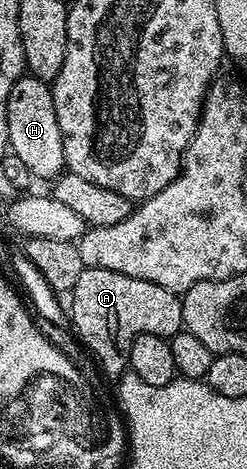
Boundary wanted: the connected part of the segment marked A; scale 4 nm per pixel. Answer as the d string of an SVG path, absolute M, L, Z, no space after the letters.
M84 268L75 286L69 294L69 321L75 324L73 333L82 342L84 350L87 350L98 362L104 378L112 377L118 379L123 376L128 368L127 352L131 341L138 333L152 333L158 337L170 339L173 334L184 328L183 324L183 303L180 294L169 291L157 283L149 283L145 279L137 279L129 275L121 275L117 271L108 269Z

